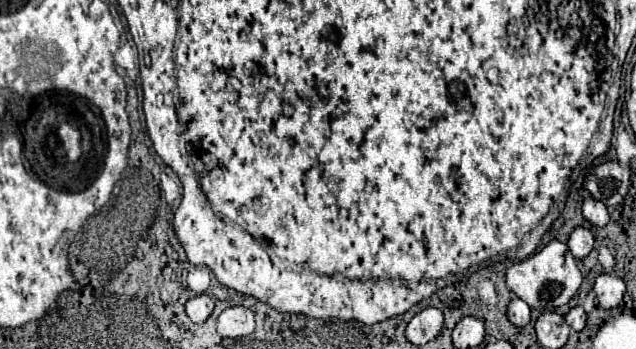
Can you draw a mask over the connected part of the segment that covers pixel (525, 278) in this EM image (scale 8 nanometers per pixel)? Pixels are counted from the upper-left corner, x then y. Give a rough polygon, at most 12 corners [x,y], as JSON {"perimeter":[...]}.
{"perimeter":[[550,241],[514,263],[506,287],[554,311],[580,289],[568,245]]}

